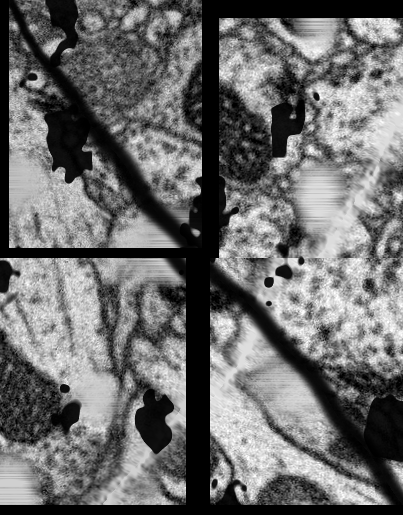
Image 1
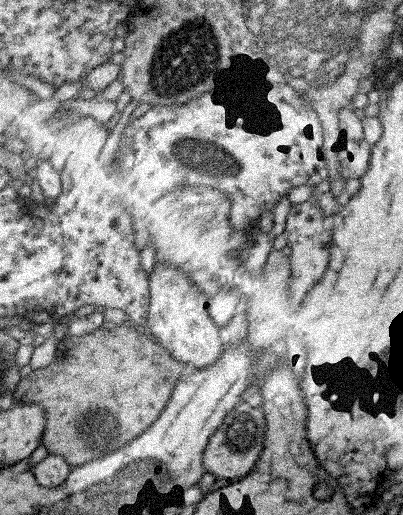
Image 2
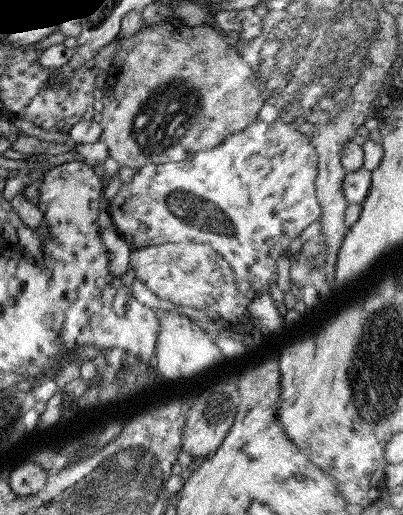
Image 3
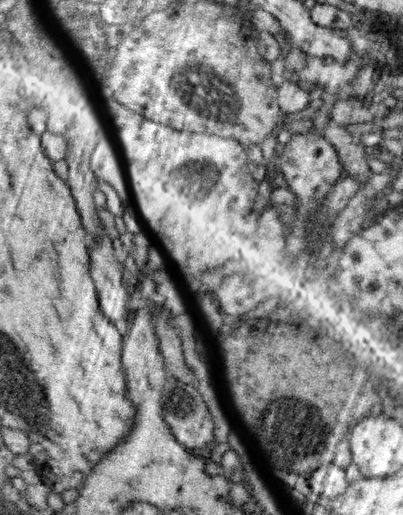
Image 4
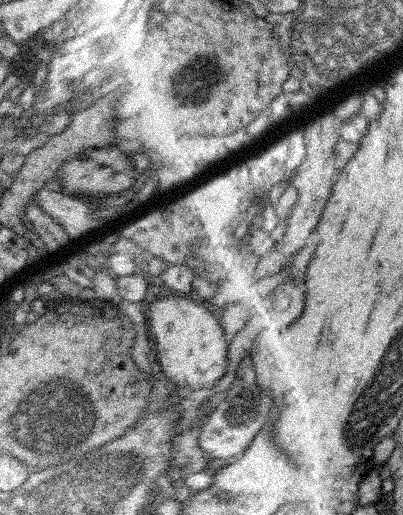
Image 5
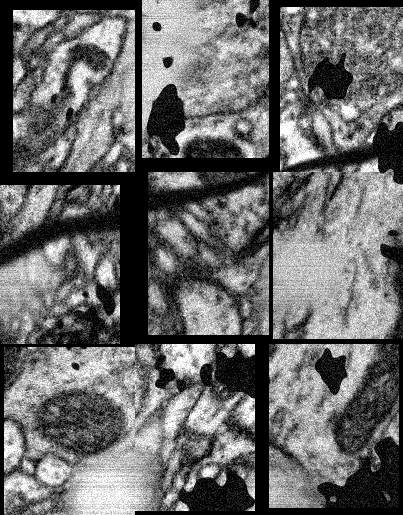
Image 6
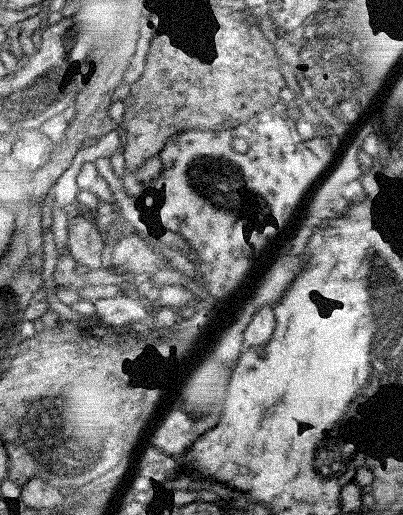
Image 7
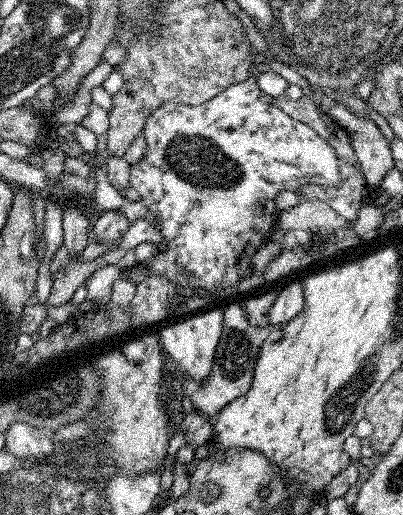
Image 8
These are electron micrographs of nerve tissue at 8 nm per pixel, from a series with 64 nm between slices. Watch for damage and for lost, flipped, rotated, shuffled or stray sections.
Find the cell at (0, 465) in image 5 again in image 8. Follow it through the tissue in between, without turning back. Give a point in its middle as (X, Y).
(22, 441)

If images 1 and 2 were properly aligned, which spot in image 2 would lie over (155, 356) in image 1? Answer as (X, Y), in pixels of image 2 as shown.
(266, 354)

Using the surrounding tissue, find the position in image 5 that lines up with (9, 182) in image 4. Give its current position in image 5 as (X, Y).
(400, 166)

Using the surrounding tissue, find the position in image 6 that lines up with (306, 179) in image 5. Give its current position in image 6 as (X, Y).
(315, 184)

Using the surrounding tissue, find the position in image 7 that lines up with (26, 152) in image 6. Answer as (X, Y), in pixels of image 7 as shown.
(19, 120)

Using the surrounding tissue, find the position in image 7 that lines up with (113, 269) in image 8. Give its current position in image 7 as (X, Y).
(127, 303)

